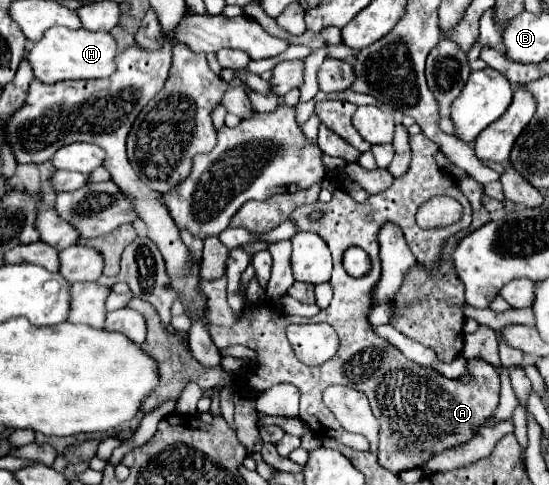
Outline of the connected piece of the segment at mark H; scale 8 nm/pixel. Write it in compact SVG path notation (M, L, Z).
M51 27L43 33L43 37L27 51L25 59L33 67L35 79L41 83L57 83L67 79L99 79L109 77L115 71L115 39L109 33L95 33L85 29L67 29L67 27Z

